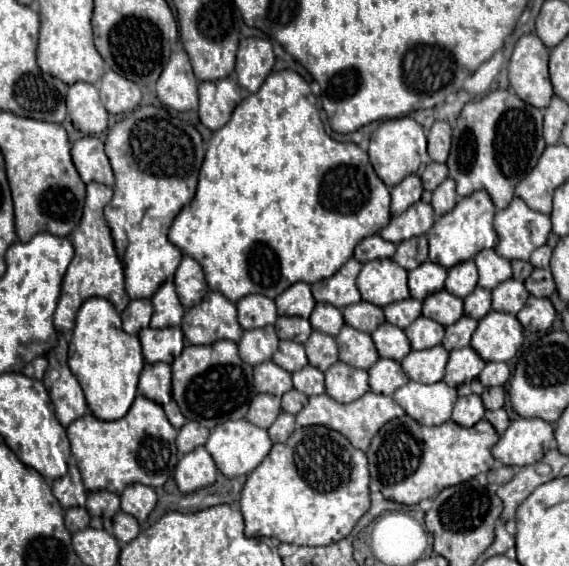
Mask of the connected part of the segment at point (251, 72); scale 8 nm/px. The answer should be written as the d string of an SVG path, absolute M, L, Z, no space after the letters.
M242 38L236 56L236 72L238 72L240 86L248 92L258 90L266 80L266 76L270 74L274 62L276 58L270 40Z

